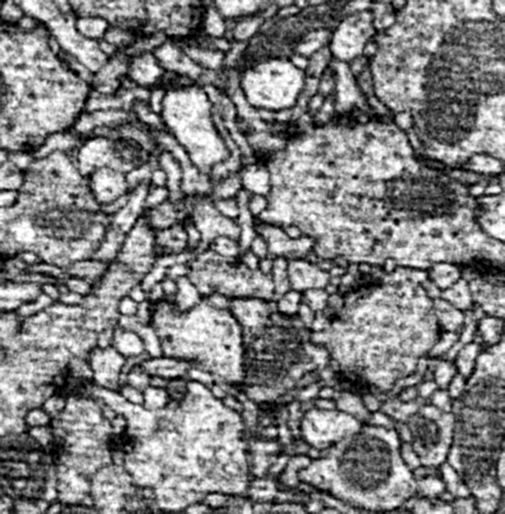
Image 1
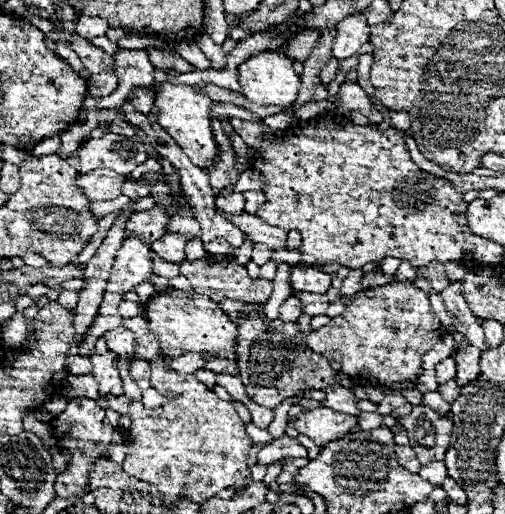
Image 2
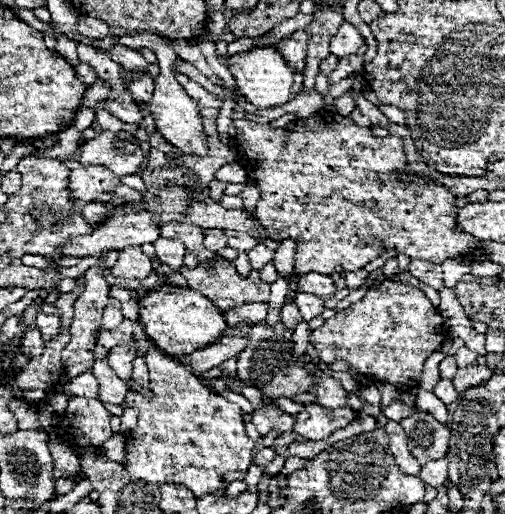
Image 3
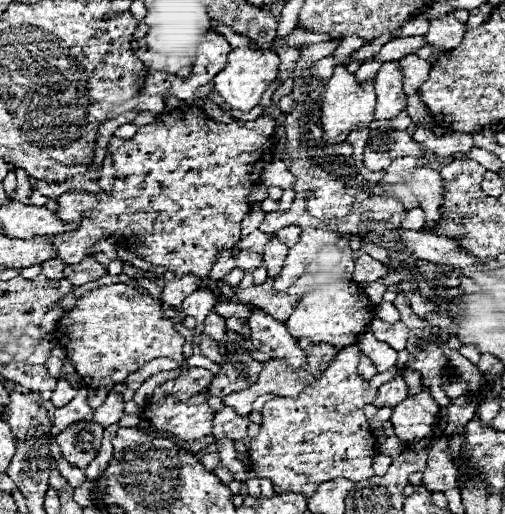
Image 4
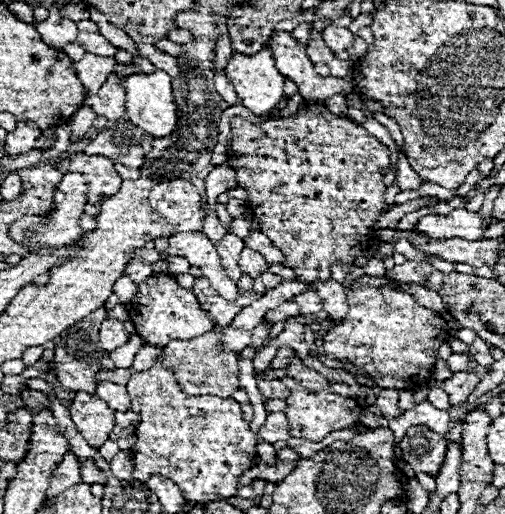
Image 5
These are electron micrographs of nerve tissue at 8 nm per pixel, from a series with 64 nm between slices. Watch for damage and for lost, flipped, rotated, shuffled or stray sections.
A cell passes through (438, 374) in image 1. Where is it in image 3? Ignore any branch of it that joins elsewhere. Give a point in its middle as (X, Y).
(448, 369)

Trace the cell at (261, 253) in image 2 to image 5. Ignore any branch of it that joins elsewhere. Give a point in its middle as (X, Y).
(253, 265)

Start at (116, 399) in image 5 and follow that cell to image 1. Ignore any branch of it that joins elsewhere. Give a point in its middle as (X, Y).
(106, 363)

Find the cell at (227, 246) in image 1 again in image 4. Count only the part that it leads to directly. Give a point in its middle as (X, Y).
(289, 235)

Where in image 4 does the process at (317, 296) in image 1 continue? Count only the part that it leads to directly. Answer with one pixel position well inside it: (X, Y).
(198, 305)

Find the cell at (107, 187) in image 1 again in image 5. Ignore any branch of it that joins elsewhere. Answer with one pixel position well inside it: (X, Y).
(60, 227)

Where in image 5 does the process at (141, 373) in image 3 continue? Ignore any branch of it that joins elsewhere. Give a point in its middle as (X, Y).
(147, 357)

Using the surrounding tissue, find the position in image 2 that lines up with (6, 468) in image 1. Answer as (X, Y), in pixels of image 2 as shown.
(6, 468)

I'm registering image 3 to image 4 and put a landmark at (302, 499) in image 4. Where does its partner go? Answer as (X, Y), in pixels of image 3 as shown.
(202, 499)

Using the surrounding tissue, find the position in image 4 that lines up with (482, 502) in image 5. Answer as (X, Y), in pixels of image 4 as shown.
(22, 502)

